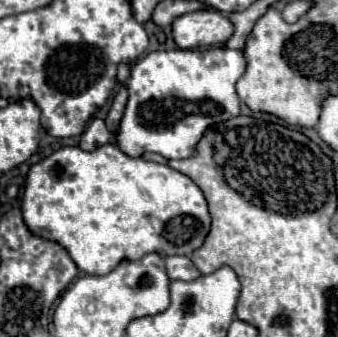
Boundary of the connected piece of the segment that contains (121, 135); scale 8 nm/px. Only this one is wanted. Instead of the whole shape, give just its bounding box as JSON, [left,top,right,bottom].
[113,46,243,160]

